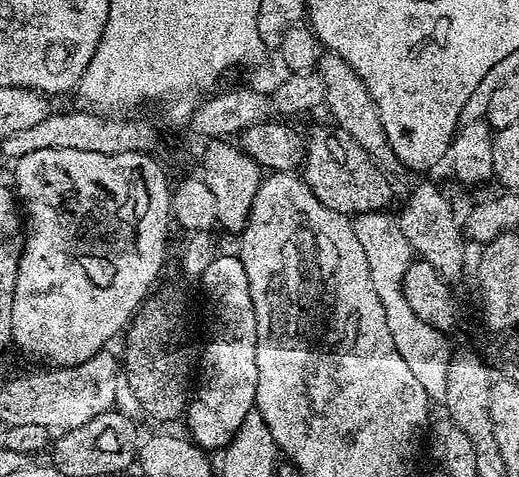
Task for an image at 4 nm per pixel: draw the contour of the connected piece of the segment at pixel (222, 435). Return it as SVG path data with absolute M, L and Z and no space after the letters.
M218 255L207 266L205 278L211 282L218 305L220 328L218 337L204 342L205 358L201 361L201 390L187 406L183 421L189 424L188 436L193 444L206 451L224 450L231 439L243 427L243 419L254 412L259 387L257 366L257 324L255 303L251 303L251 283L247 283L247 271L243 271L240 256Z

